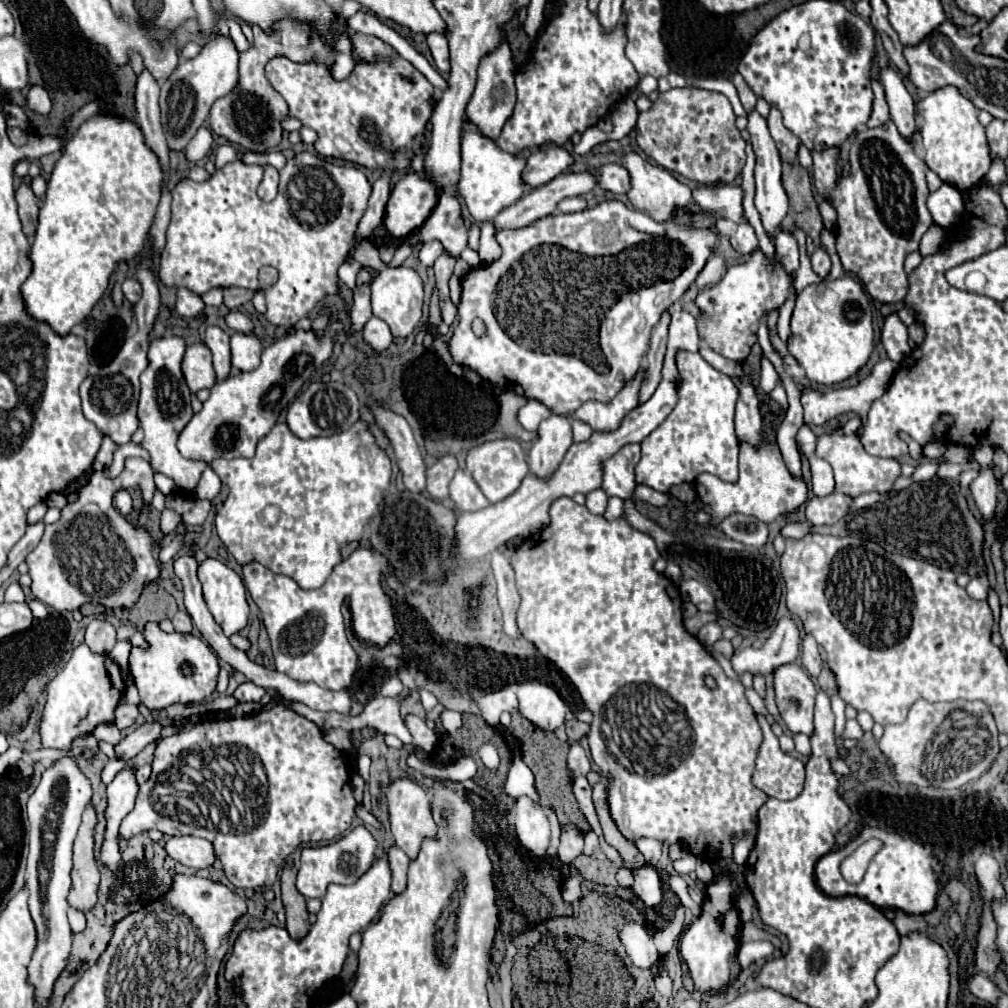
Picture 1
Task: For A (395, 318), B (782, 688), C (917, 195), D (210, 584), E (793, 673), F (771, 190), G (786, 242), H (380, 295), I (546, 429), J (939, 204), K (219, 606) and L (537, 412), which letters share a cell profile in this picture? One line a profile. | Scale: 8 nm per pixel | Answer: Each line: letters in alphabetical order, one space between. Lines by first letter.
A H
B E
C
D K
F
G
I
J
L

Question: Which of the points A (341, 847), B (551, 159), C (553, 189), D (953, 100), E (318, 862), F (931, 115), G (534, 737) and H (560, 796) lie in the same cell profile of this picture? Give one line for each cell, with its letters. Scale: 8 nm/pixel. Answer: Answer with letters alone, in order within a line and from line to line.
A E
B
C
D F
G H

